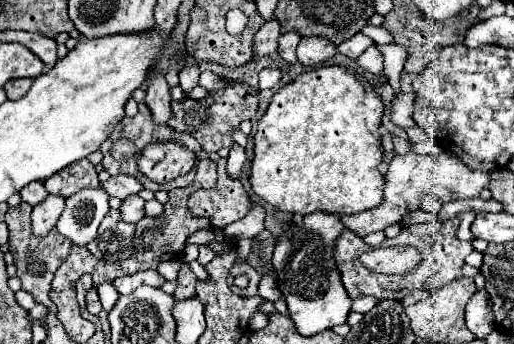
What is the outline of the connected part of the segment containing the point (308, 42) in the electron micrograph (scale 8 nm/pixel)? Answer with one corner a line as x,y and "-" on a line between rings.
304,36
296,48
296,54
304,66
316,66
336,54
336,44
320,36

